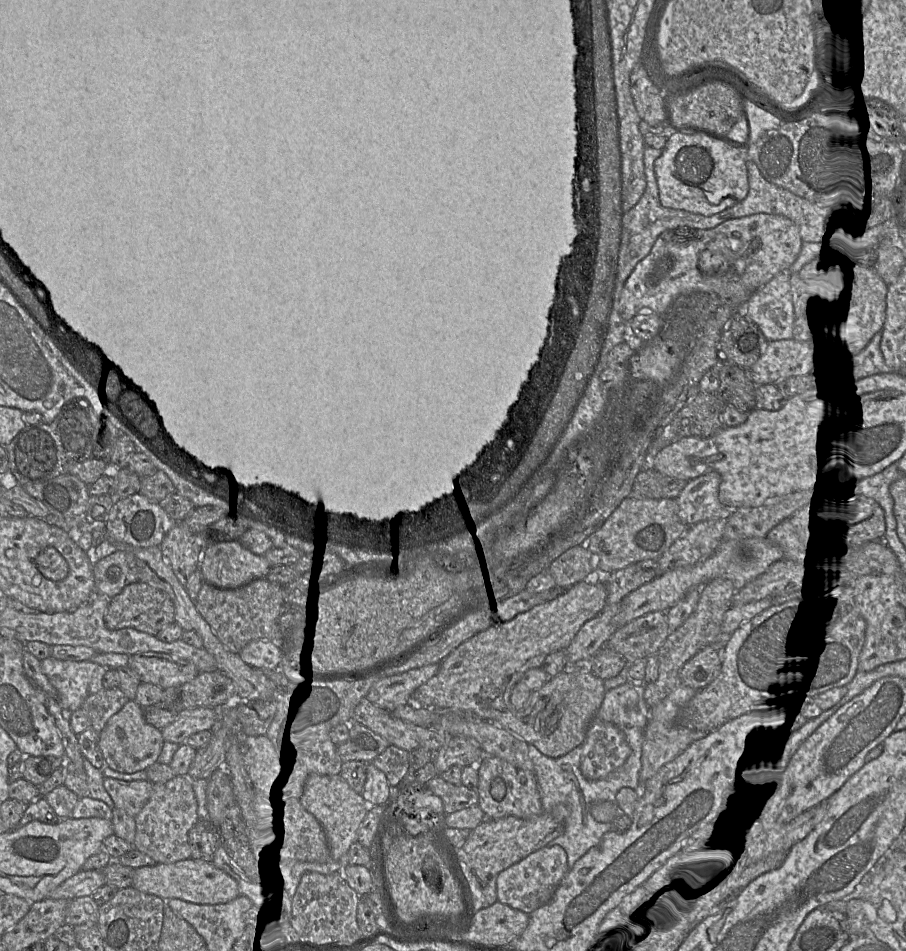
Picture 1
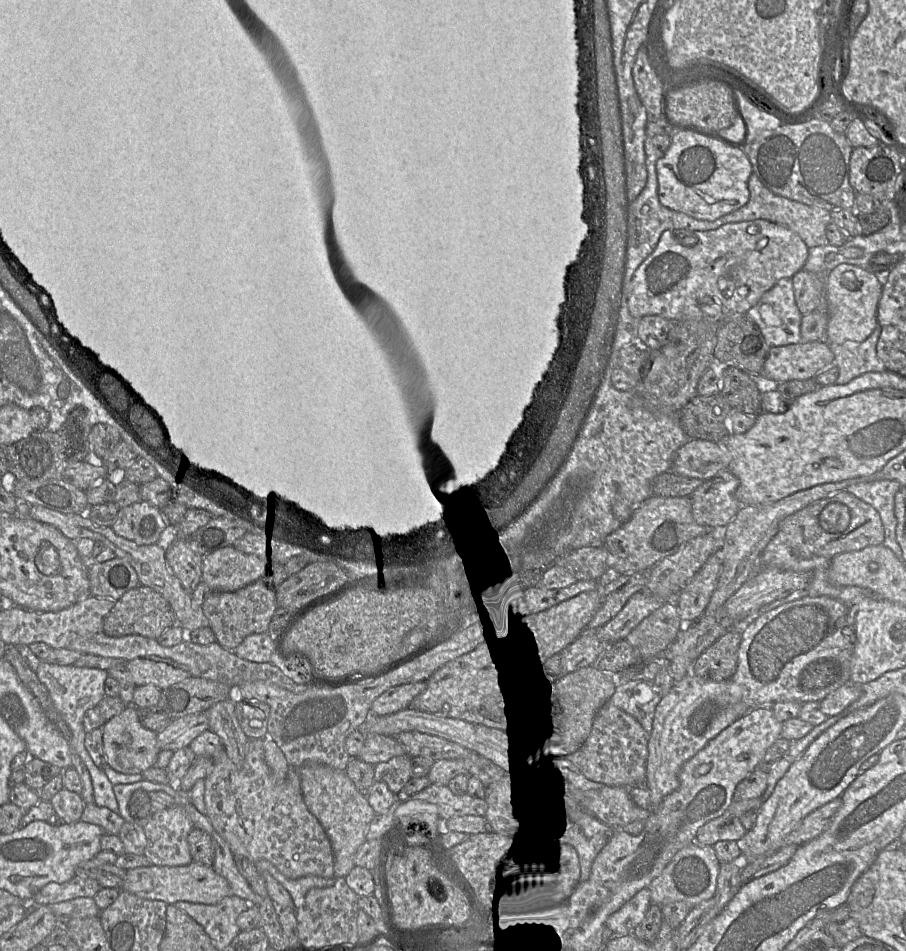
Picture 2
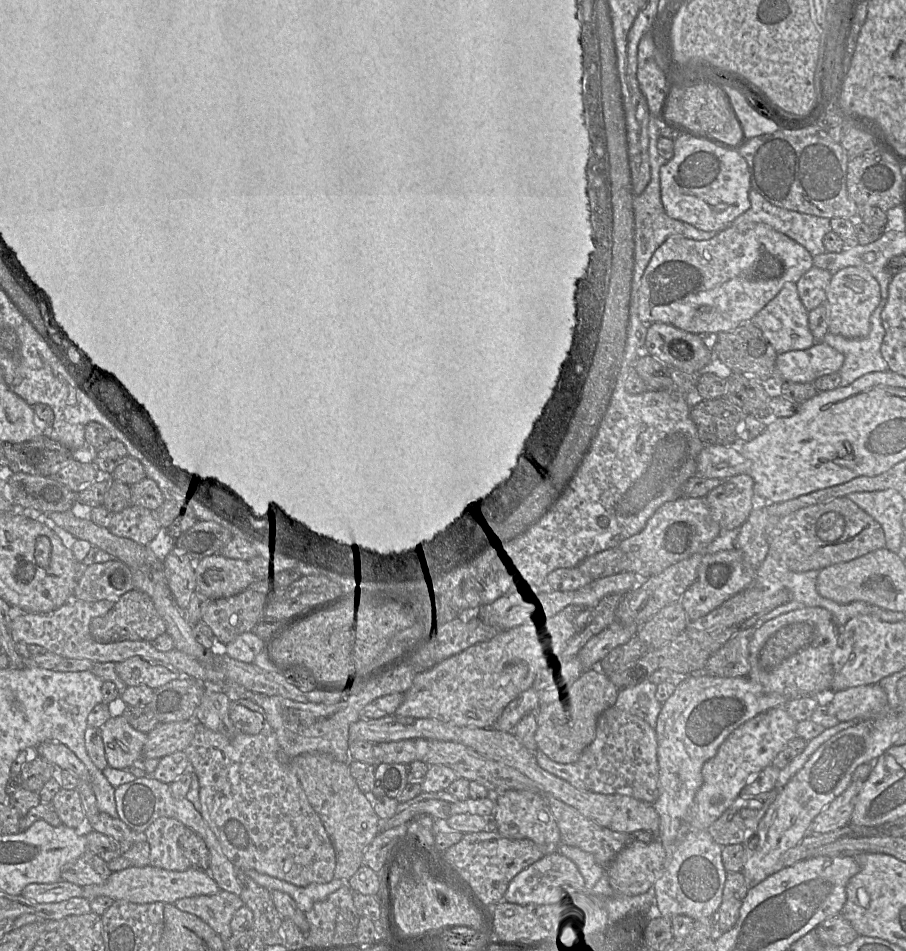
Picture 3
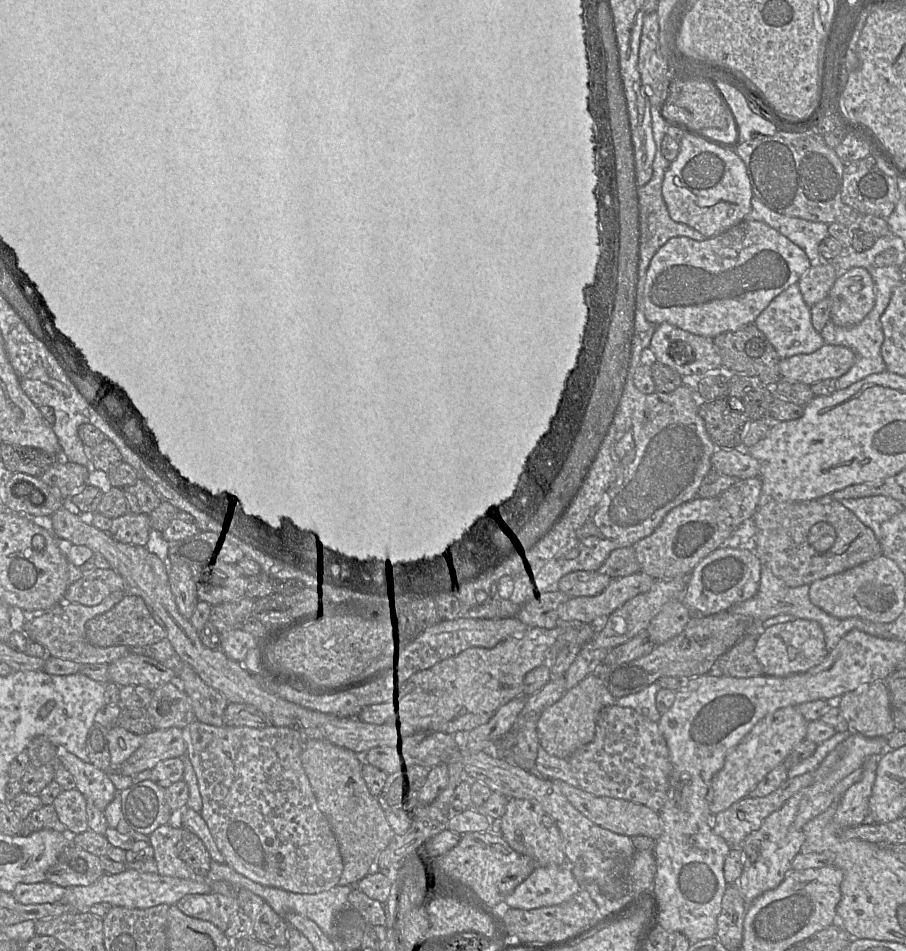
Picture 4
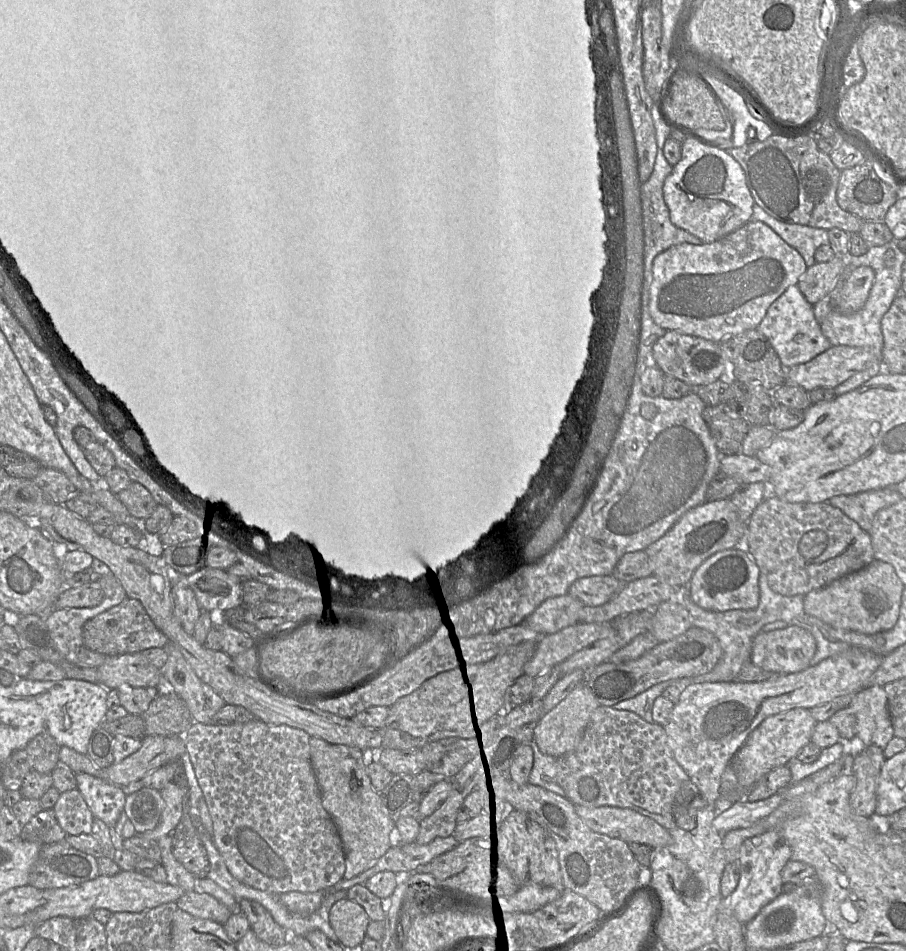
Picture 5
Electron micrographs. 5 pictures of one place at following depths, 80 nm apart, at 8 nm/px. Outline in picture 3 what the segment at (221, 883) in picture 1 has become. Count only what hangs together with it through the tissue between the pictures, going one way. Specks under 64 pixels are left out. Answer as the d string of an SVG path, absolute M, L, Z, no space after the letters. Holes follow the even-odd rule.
M151 865L145 867L129 867L119 872L112 872L108 880L100 885L83 887L82 897L91 901L99 896L107 896L116 900L126 900L136 904L162 902L174 904L177 900L201 895L215 895L220 888L212 876L193 867L185 871L169 871Z

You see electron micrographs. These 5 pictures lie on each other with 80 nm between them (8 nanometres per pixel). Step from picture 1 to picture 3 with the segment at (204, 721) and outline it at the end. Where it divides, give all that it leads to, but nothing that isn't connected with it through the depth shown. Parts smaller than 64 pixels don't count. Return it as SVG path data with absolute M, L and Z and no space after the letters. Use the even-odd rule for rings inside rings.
M193 719L159 723L147 733L142 749L142 760L158 758L178 751L184 751L197 731L198 722Z

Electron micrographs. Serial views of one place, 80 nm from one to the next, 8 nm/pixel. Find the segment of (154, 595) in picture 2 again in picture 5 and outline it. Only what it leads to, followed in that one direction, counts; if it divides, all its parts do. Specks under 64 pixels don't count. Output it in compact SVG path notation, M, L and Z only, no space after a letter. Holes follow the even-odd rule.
M131 598L86 621L82 637L88 649L107 656L141 653L150 648L165 648L168 644L168 638L156 627L142 604Z

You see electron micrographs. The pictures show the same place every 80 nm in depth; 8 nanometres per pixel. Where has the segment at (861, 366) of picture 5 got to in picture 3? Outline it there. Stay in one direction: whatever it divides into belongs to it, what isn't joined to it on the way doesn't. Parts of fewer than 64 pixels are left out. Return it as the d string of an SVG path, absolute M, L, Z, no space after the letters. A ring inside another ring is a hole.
M824 342L805 350L780 353L776 358L776 383L813 383L817 378L839 372L844 356Z

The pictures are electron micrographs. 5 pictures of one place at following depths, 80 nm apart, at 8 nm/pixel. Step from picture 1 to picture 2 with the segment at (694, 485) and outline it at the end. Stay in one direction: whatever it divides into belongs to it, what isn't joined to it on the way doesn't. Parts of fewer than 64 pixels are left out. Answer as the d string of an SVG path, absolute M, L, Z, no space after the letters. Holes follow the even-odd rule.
M729 470L705 480L689 496L695 522L708 529L726 527L741 507L735 498L738 485L738 478Z

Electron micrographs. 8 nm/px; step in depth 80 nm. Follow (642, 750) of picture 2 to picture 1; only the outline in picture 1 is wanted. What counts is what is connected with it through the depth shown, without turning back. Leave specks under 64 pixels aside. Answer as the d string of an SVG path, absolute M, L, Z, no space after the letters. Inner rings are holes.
M594 717L582 744L581 772L588 780L601 780L620 768L631 754L624 733L614 724Z

